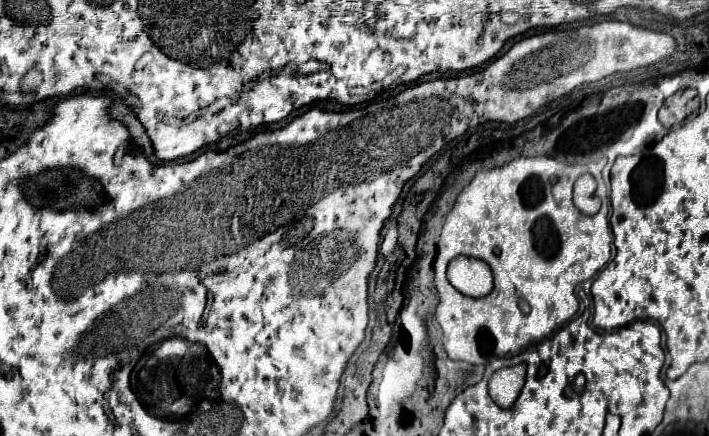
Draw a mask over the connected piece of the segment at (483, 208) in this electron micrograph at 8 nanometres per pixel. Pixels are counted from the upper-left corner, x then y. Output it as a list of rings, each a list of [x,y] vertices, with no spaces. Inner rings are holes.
[[[517,157],[501,167],[493,167],[493,169],[487,169],[487,171],[479,171],[471,183],[467,187],[463,187],[463,191],[457,195],[455,203],[453,203],[453,209],[447,213],[445,217],[445,223],[443,223],[443,229],[441,229],[441,237],[439,237],[439,243],[437,243],[437,257],[433,261],[433,271],[435,271],[435,289],[439,293],[439,305],[435,309],[435,317],[437,317],[437,323],[443,331],[443,349],[447,353],[449,359],[455,359],[455,361],[467,361],[471,365],[485,365],[487,363],[487,357],[491,355],[509,355],[513,351],[519,351],[521,347],[529,345],[529,343],[537,343],[545,337],[549,337],[551,333],[555,333],[559,327],[563,327],[569,319],[575,317],[577,309],[579,309],[579,301],[575,297],[575,287],[583,281],[583,279],[591,279],[593,275],[597,275],[605,263],[609,261],[611,257],[611,241],[613,241],[613,233],[611,233],[611,227],[609,227],[609,195],[607,195],[607,187],[601,179],[601,169],[603,169],[603,161],[595,161],[595,163],[577,163],[577,165],[571,165],[571,163],[561,163],[553,157]],[[585,173],[591,173],[595,177],[595,181],[599,183],[599,195],[603,199],[603,207],[597,215],[585,215],[581,213],[575,205],[573,205],[573,183],[577,177],[585,175]],[[455,255],[479,255],[481,259],[485,259],[491,269],[493,269],[493,275],[495,275],[495,289],[487,295],[487,297],[481,297],[481,299],[471,299],[471,297],[465,297],[461,295],[445,277],[445,267],[447,263],[455,257]]]

